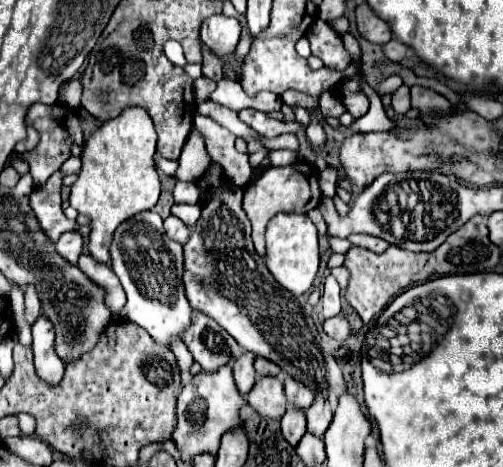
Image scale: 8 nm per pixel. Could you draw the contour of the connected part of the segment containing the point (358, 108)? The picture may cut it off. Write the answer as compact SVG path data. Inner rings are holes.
M345 87L339 89L339 95L347 107L347 111L353 115L353 117L361 117L365 115L369 109L369 98L363 91L351 92L347 91Z

